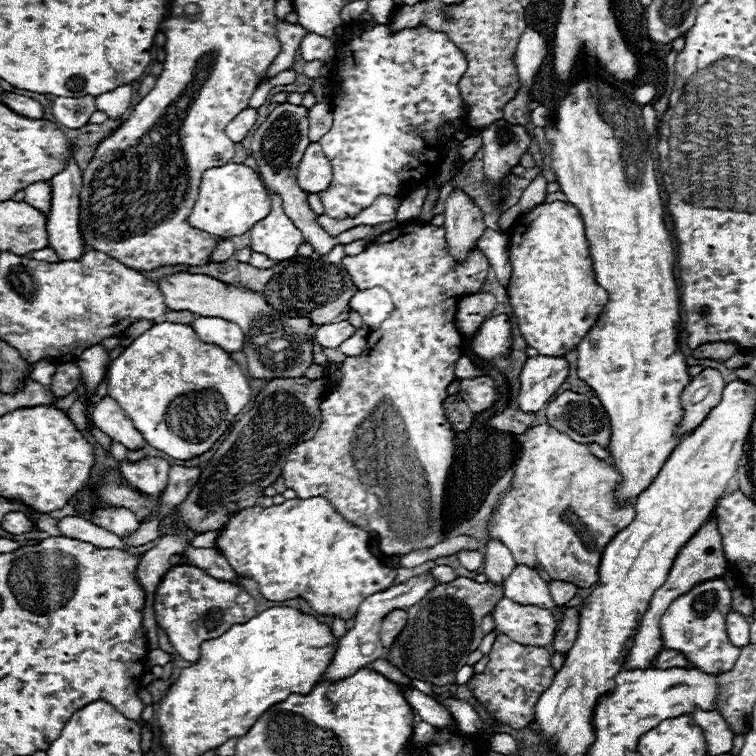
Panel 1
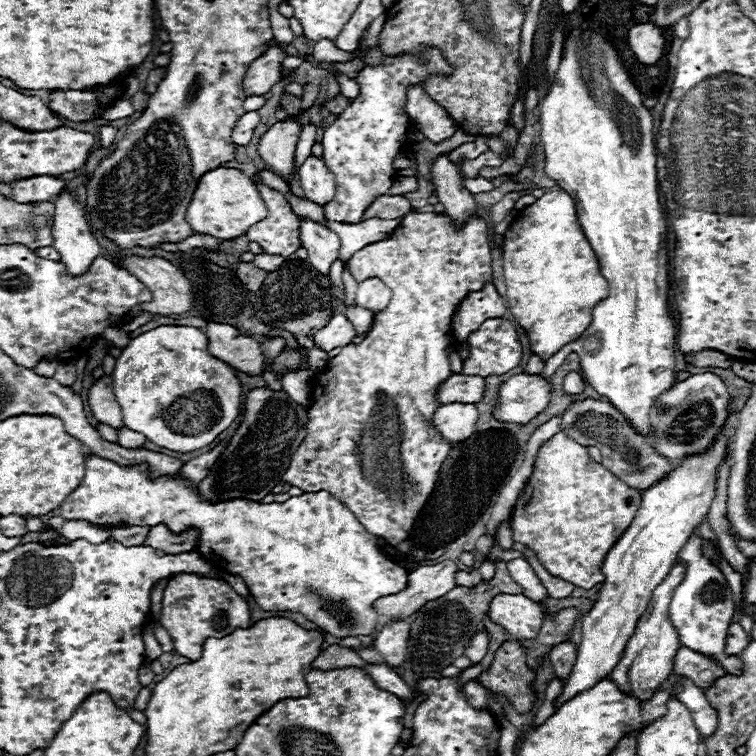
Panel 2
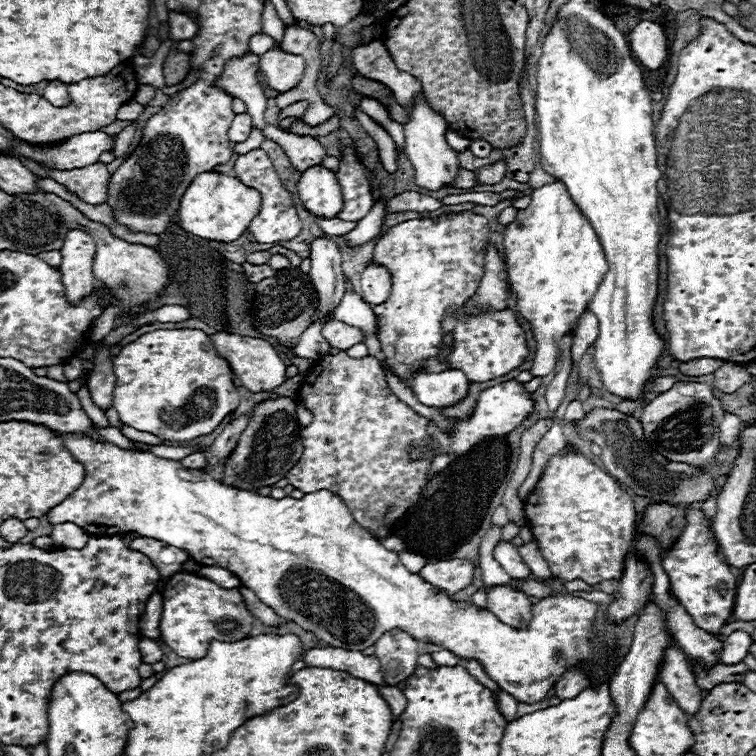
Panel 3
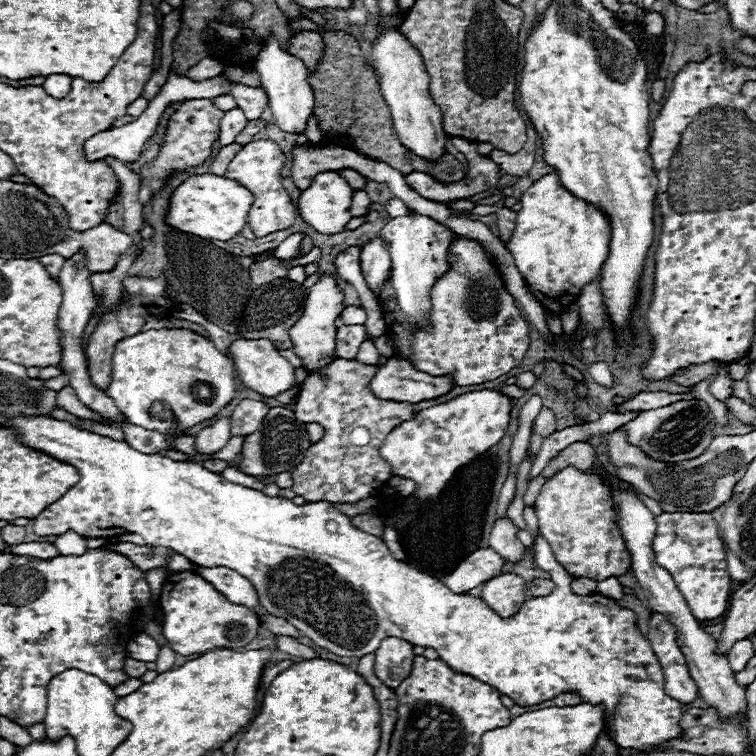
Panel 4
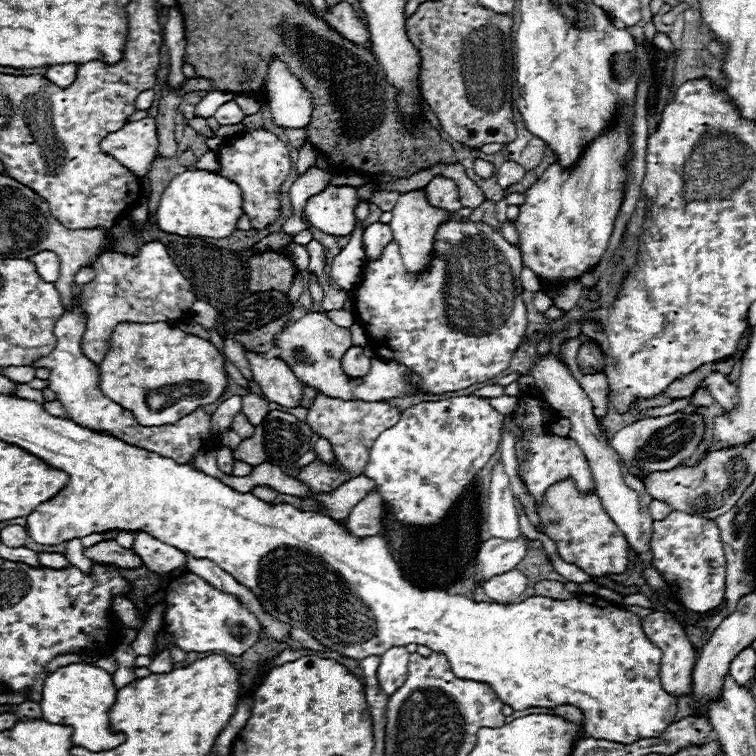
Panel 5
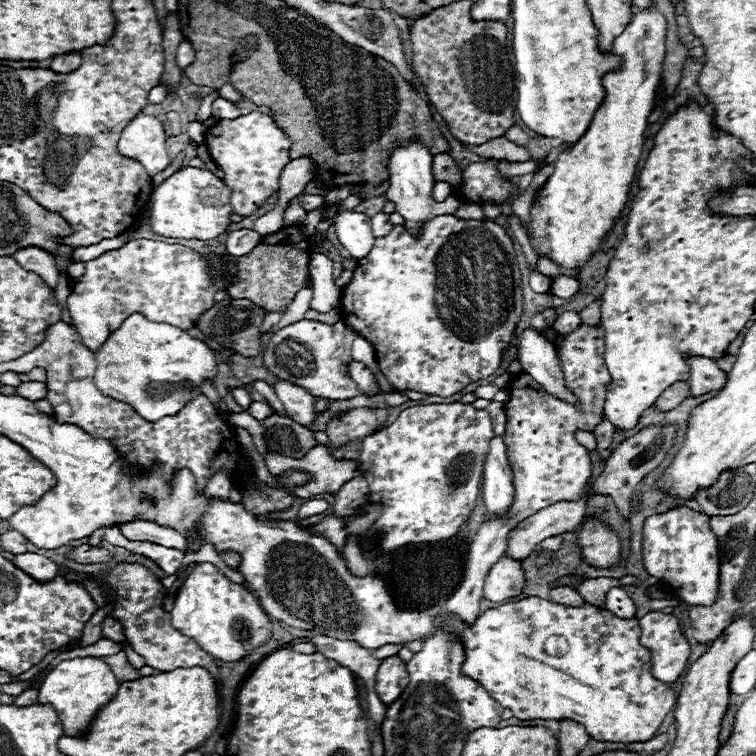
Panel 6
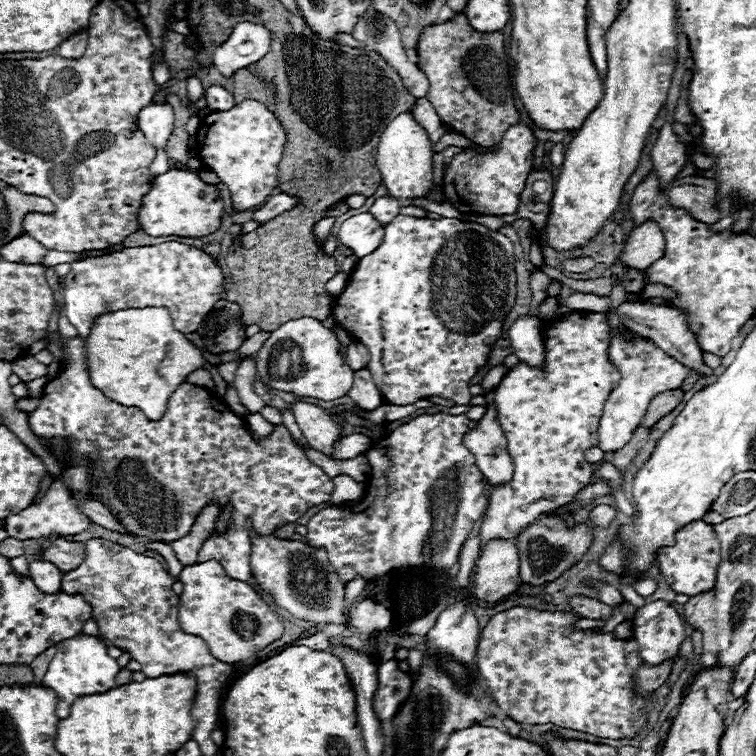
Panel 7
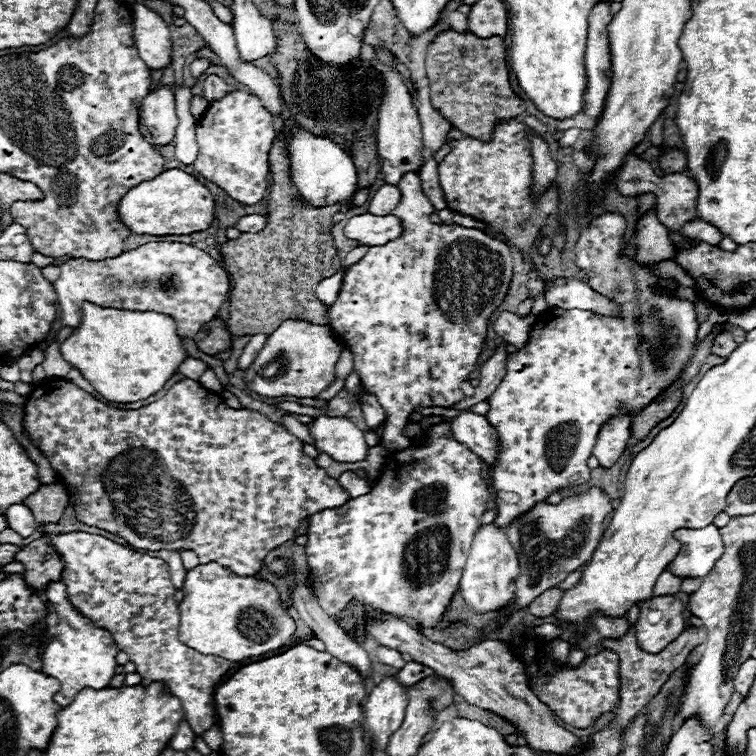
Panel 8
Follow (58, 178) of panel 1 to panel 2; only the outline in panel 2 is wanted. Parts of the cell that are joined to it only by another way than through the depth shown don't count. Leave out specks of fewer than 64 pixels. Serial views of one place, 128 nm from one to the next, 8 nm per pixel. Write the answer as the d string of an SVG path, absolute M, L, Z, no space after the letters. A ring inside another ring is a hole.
M72 192L62 194L56 200L52 234L54 234L52 246L58 250L60 262L66 266L68 274L72 276L86 274L90 264L102 254L102 246L90 234L88 224Z

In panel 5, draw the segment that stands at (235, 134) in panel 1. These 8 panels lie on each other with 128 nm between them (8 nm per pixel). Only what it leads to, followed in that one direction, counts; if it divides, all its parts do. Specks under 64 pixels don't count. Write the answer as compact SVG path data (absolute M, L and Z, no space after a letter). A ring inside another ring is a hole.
M230 100L230 102L222 104L222 106L216 110L214 118L216 118L218 124L222 124L222 126L232 126L232 124L240 124L240 122L244 120L244 112L240 110L240 106L238 106L234 100Z

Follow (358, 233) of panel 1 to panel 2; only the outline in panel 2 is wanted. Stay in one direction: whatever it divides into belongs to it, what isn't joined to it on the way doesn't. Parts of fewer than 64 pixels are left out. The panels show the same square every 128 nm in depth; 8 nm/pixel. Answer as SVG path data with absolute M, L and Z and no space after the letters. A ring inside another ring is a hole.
M286 118L284 122L276 122L262 138L258 154L264 162L286 182L294 164L294 150L300 134L300 124L294 118ZM310 220L300 222L300 242L308 250L308 262L322 274L330 276L330 264L338 258L340 240L338 236Z

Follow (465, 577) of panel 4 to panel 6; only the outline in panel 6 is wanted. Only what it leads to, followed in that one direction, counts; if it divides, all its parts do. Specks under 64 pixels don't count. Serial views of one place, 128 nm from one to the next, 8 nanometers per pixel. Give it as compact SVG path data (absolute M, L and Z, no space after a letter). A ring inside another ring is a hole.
M578 498L574 502L564 500L526 518L516 530L512 530L506 554L526 560L544 538L572 532L586 512L586 502L588 498Z

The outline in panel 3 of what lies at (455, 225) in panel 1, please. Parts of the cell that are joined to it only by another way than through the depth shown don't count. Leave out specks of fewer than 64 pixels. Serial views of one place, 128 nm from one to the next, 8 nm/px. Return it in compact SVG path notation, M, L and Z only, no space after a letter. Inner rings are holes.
M424 94L416 98L416 104L408 110L408 116L410 122L404 124L404 142L406 142L404 152L416 170L416 184L428 190L438 190L442 186L448 186L458 174L458 160L456 160L456 152L446 142L448 126L444 116L440 116L430 108Z

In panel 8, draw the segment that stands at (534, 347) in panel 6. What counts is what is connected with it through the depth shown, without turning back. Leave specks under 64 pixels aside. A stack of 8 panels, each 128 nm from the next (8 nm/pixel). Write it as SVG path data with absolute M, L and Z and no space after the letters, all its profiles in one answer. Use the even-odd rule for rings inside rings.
M504 310L504 312L500 312L496 316L492 328L508 344L514 344L516 348L522 348L530 340L530 332L532 332L534 324L536 324L536 316L534 314L528 314L526 318L520 320L516 314Z

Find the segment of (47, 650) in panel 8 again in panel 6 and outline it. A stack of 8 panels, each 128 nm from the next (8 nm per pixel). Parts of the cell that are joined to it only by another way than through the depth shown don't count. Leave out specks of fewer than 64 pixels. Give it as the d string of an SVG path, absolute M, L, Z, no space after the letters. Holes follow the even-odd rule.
M32 552L16 556L14 564L20 570L24 570L28 576L32 576L36 582L50 582L58 574L58 566L52 560L48 560L46 556L40 556L40 554L32 554ZM86 656L86 658L74 658L74 660L62 660L40 684L38 690L38 700L44 704L52 704L58 720L64 728L66 734L72 736L80 736L88 730L96 710L100 710L100 706L108 704L116 690L118 690L118 682L110 670L110 666L102 660L102 658L94 658L94 656Z

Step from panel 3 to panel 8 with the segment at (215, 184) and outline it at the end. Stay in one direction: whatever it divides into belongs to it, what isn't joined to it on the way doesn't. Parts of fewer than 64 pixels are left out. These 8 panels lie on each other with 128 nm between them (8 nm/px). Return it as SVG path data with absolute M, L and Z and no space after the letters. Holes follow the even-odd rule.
M178 168L164 170L154 180L140 182L132 190L128 190L118 204L118 216L124 222L124 226L134 234L150 234L150 236L164 236L164 234L182 236L202 232L212 226L214 210L216 202L210 190L204 184L200 184L194 176Z

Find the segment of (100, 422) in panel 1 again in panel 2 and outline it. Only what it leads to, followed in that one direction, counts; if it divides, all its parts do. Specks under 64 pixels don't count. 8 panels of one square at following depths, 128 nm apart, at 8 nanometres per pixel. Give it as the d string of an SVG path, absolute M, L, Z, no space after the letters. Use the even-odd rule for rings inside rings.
M102 376L100 380L96 380L92 384L88 402L90 402L90 410L98 422L110 424L112 428L122 428L122 414L120 414L116 396L114 396L110 376Z

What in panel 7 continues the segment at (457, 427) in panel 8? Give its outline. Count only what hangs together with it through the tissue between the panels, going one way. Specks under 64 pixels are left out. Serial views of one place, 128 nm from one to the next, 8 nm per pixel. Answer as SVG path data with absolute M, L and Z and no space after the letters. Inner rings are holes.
M494 403L490 404L486 416L478 420L476 428L464 434L462 444L476 456L476 466L490 484L512 478L512 458L506 450L506 436L496 420Z

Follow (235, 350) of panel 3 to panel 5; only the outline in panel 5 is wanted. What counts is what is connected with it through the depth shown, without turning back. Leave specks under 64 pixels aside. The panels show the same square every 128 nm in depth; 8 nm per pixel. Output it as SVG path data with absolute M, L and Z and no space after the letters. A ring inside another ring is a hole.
M248 352L254 382L262 388L266 400L286 408L296 408L302 402L302 384L292 370L278 358L262 358L256 352Z

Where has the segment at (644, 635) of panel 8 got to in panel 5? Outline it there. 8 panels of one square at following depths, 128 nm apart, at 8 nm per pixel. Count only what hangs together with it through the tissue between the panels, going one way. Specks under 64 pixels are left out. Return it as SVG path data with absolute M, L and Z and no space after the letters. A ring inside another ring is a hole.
M652 612L650 616L646 616L642 620L642 628L644 634L648 636L648 640L658 646L662 650L662 658L660 658L660 680L664 690L668 690L670 694L690 694L692 690L692 670L694 670L694 648L690 644L690 640L686 638L682 624L674 618L674 614L670 612Z

